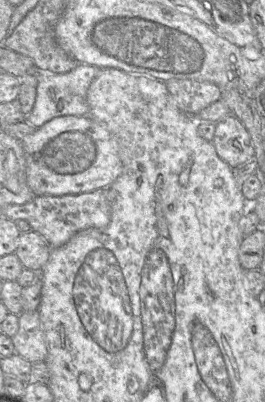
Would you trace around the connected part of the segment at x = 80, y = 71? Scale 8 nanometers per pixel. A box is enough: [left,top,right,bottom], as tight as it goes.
[24,63,101,128]

